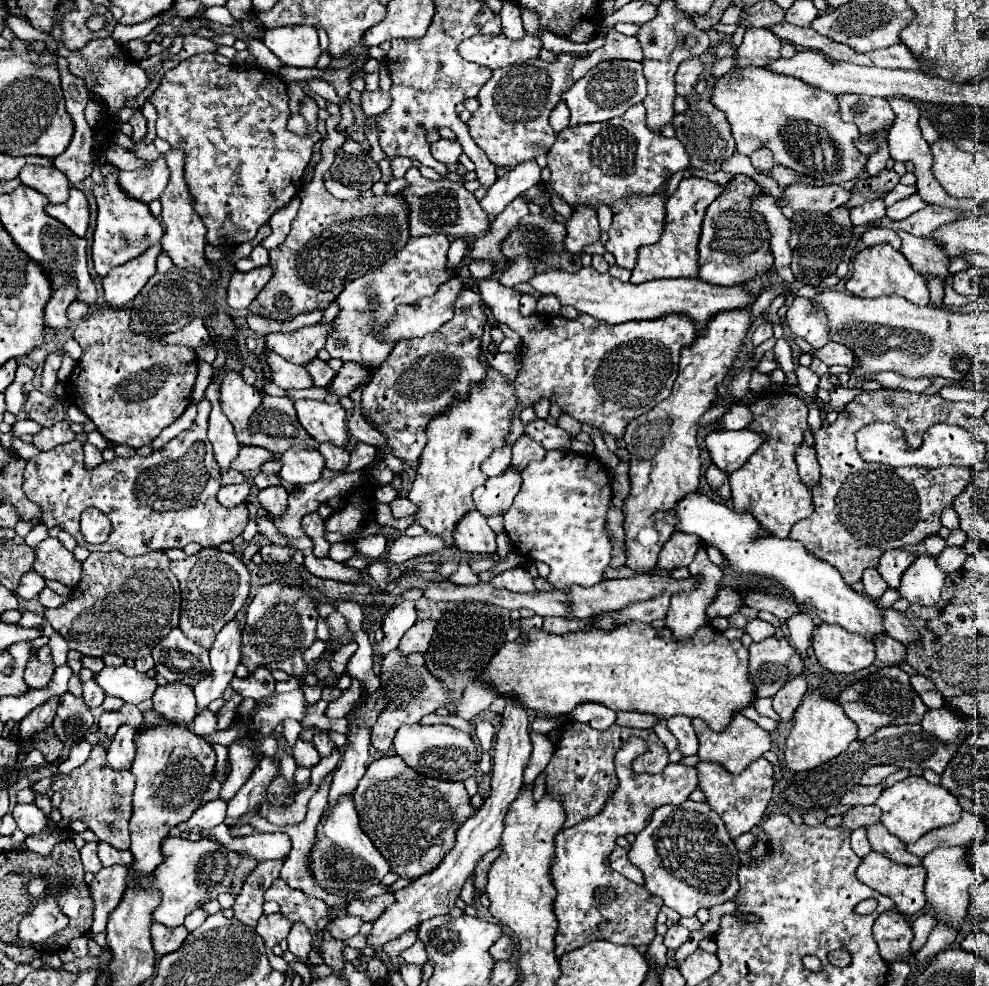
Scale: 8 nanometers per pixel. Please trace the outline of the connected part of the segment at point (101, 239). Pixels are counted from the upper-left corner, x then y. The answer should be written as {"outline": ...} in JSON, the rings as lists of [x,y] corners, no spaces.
{"outline":[[[117,172],[105,176],[103,184],[95,184],[93,194],[97,200],[97,228],[93,234],[91,256],[93,256],[95,272],[99,276],[105,276],[111,268],[137,258],[149,246],[157,244],[163,236],[163,226],[151,214],[145,202],[133,200],[131,196],[125,194],[125,190],[117,184]]]}

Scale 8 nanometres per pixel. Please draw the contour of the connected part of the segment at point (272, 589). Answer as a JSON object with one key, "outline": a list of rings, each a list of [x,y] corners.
{"outline":[[[283,580],[261,586],[247,606],[245,624],[241,630],[241,662],[247,672],[253,674],[257,668],[265,666],[269,672],[283,670],[289,676],[305,682],[307,664],[303,660],[303,652],[311,648],[311,644],[317,640],[317,618],[317,600],[311,594]]]}

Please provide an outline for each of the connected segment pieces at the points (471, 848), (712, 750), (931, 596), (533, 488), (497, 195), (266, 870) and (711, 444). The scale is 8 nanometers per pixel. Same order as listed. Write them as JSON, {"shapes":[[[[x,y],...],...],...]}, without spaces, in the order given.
{"shapes":[[[[507,700],[507,708],[503,712],[503,722],[497,732],[495,744],[493,744],[493,776],[491,776],[491,796],[483,802],[483,806],[461,826],[457,832],[457,842],[453,850],[445,856],[445,860],[435,868],[433,872],[413,880],[407,888],[395,892],[395,904],[385,910],[385,914],[373,922],[373,928],[367,936],[367,946],[371,946],[373,954],[381,950],[381,946],[409,928],[417,926],[419,922],[425,922],[439,914],[449,914],[449,910],[455,906],[455,900],[459,898],[459,892],[465,884],[465,880],[473,874],[473,868],[477,866],[479,858],[487,854],[489,850],[499,846],[501,832],[503,832],[503,818],[507,814],[509,804],[517,798],[521,786],[523,786],[523,770],[531,758],[531,740],[529,740],[529,722],[527,712],[523,706],[519,706],[513,700]]],[[[735,716],[733,722],[729,724],[727,730],[723,732],[713,732],[703,720],[693,720],[693,728],[695,728],[695,734],[699,738],[699,752],[697,756],[701,760],[707,760],[707,762],[719,762],[723,764],[731,774],[739,774],[743,772],[751,762],[755,762],[757,758],[761,758],[767,750],[771,750],[771,736],[767,730],[759,728],[755,722],[751,722],[749,718],[745,716]]],[[[919,556],[901,576],[901,586],[897,592],[901,598],[909,600],[909,604],[933,606],[941,596],[943,584],[945,574],[939,570],[935,558]]],[[[549,450],[541,462],[533,462],[523,470],[523,486],[513,500],[513,506],[503,512],[505,534],[529,560],[549,564],[551,572],[547,582],[555,588],[567,588],[573,584],[593,586],[603,580],[603,570],[611,562],[611,542],[605,534],[605,514],[611,506],[611,484],[605,466],[595,458],[579,456],[575,452]]],[[[527,160],[525,164],[519,164],[511,168],[505,176],[501,176],[485,194],[481,200],[481,208],[489,214],[489,218],[495,218],[503,208],[517,196],[525,194],[529,188],[537,186],[541,168],[535,160]]],[[[287,858],[281,860],[269,860],[269,862],[261,862],[255,872],[245,880],[241,894],[237,896],[233,910],[235,910],[235,918],[239,922],[243,922],[245,926],[255,928],[257,920],[263,914],[263,894],[265,890],[271,886],[271,882],[277,878],[277,874],[281,872],[281,866]]],[[[723,430],[711,432],[705,442],[711,460],[723,472],[731,474],[739,470],[747,462],[747,458],[765,442],[765,436],[753,430]]]]}

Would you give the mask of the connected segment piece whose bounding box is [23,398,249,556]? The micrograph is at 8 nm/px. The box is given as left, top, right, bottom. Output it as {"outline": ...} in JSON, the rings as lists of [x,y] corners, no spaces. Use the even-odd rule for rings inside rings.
{"outline":[[[203,398],[197,404],[197,418],[191,428],[175,436],[163,450],[145,458],[115,458],[113,462],[85,470],[83,446],[77,440],[41,452],[25,466],[23,492],[41,508],[41,524],[47,528],[61,526],[89,552],[109,552],[115,548],[125,556],[143,556],[149,550],[185,548],[189,542],[197,542],[203,548],[229,542],[245,530],[249,508],[247,502],[235,508],[225,508],[217,502],[221,468],[205,432],[209,412],[211,404]],[[91,506],[101,510],[113,524],[111,538],[105,544],[87,544],[79,530],[79,518]]]}

